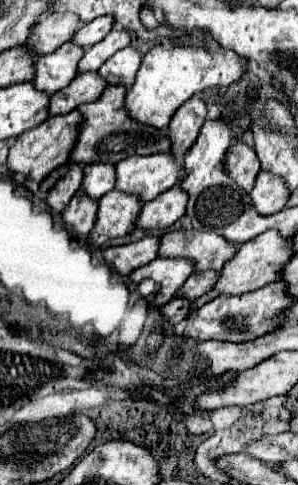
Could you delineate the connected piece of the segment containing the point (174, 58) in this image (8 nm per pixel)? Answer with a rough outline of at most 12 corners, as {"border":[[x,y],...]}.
{"border":[[208,35],[204,47],[144,55],[124,101],[142,125],[168,127],[198,91],[246,67]]}

